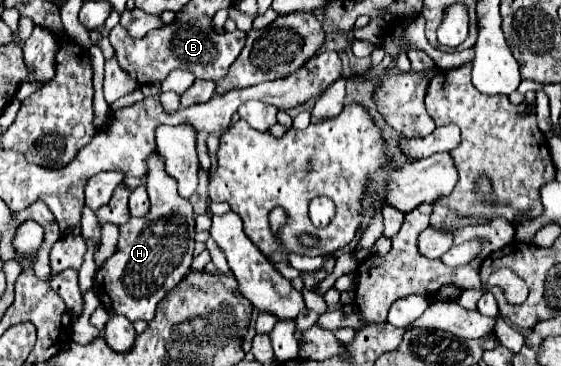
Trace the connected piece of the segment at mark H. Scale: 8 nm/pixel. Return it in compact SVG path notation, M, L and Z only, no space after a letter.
M153 154L147 160L145 188L151 188L151 210L143 218L131 218L123 224L117 252L97 270L93 290L99 296L105 310L123 314L131 322L153 320L157 302L173 290L191 268L195 214L189 200L177 194L177 180L165 172L165 160L161 154Z

